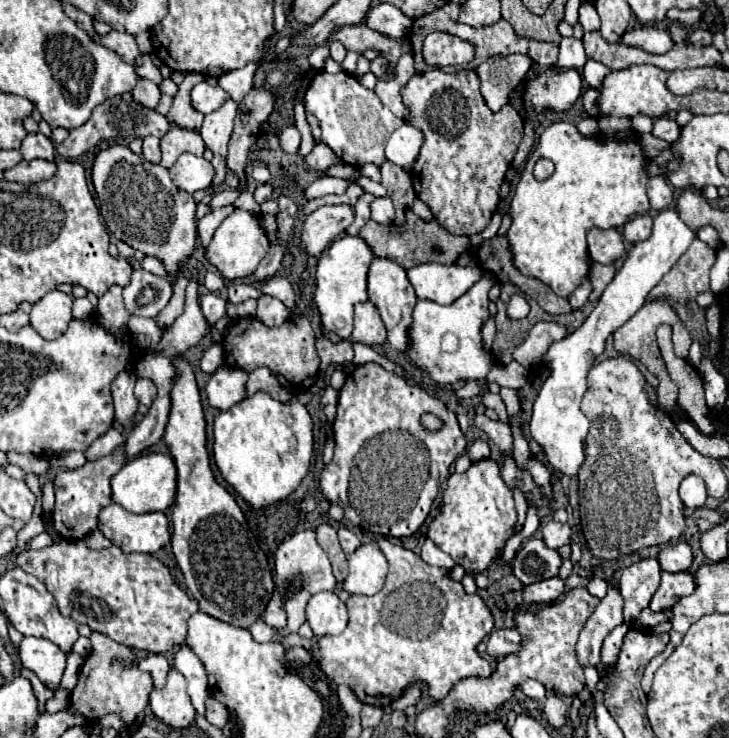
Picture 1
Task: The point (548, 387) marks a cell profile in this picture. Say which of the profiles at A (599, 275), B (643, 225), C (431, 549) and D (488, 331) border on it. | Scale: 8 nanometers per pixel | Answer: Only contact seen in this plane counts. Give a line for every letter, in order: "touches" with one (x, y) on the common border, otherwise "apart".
A: touches (606, 286)
B: touches (649, 236)
C: apart
D: apart

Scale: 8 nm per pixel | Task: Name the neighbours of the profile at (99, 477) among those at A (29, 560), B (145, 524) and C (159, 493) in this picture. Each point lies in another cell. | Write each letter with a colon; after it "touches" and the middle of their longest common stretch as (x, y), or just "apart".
A: touches (73, 539)
B: touches (100, 511)
C: touches (111, 480)

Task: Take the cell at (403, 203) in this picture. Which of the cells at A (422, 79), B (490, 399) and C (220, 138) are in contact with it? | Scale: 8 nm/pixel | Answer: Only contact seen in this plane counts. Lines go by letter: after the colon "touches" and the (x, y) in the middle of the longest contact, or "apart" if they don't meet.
A: touches (412, 183)
B: apart
C: apart

